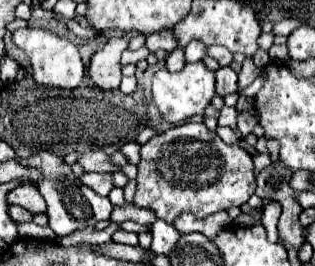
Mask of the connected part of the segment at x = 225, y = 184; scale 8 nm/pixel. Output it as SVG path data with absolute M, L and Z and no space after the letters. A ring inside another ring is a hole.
M185 122L181 126L175 126L163 134L153 136L147 144L143 144L137 170L139 170L135 178L137 192L133 204L155 212L155 216L163 218L167 224L175 224L175 218L179 218L183 212L191 212L197 220L203 220L221 210L229 210L233 206L245 204L255 192L253 158L241 146L225 144L205 124L195 124L195 122Z

